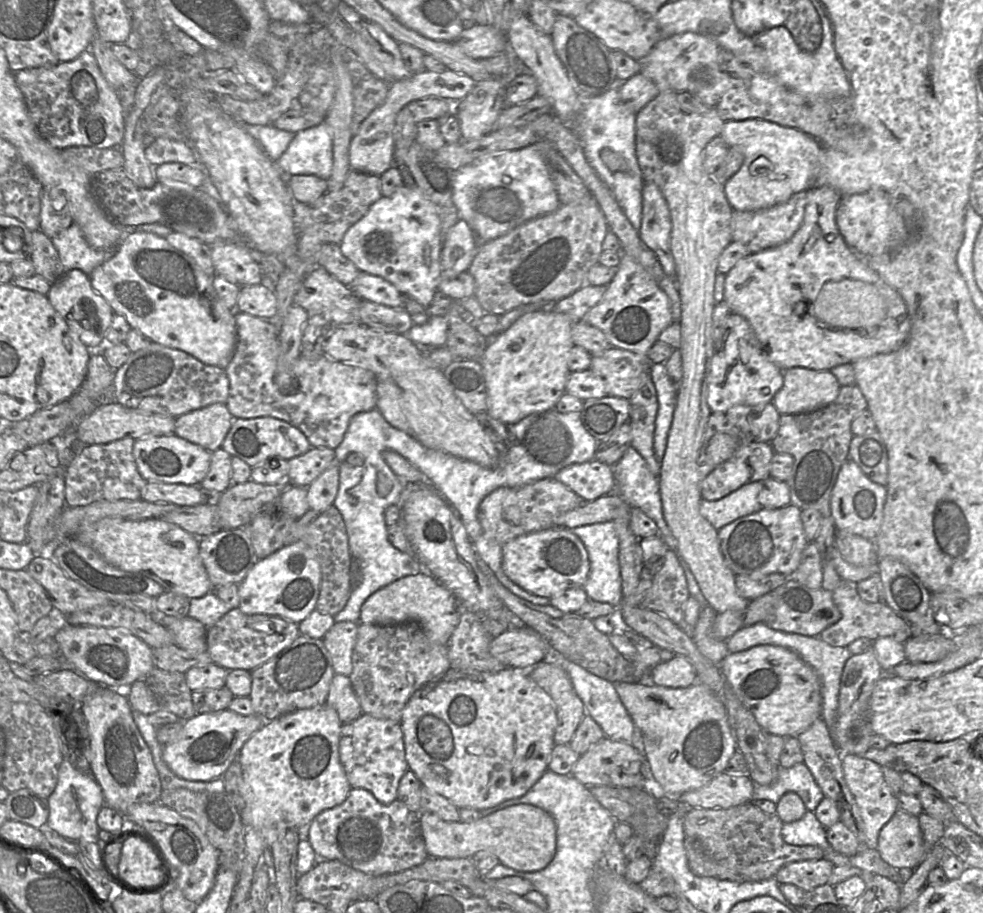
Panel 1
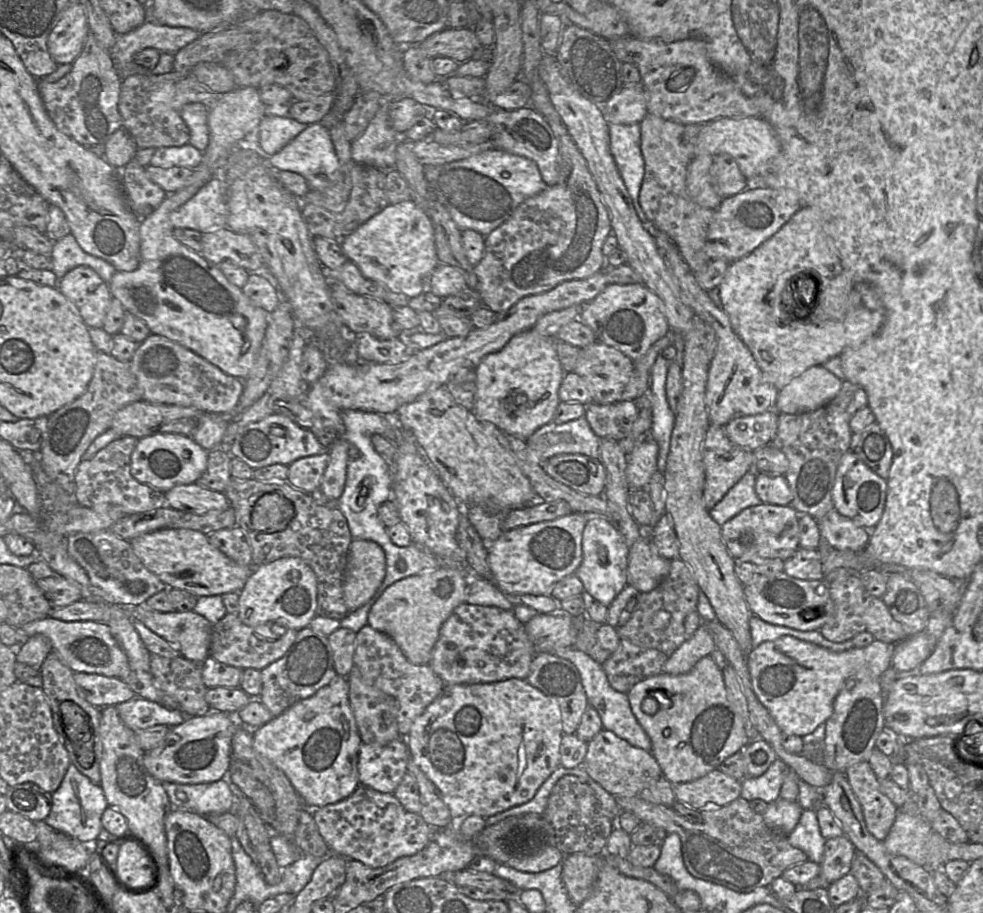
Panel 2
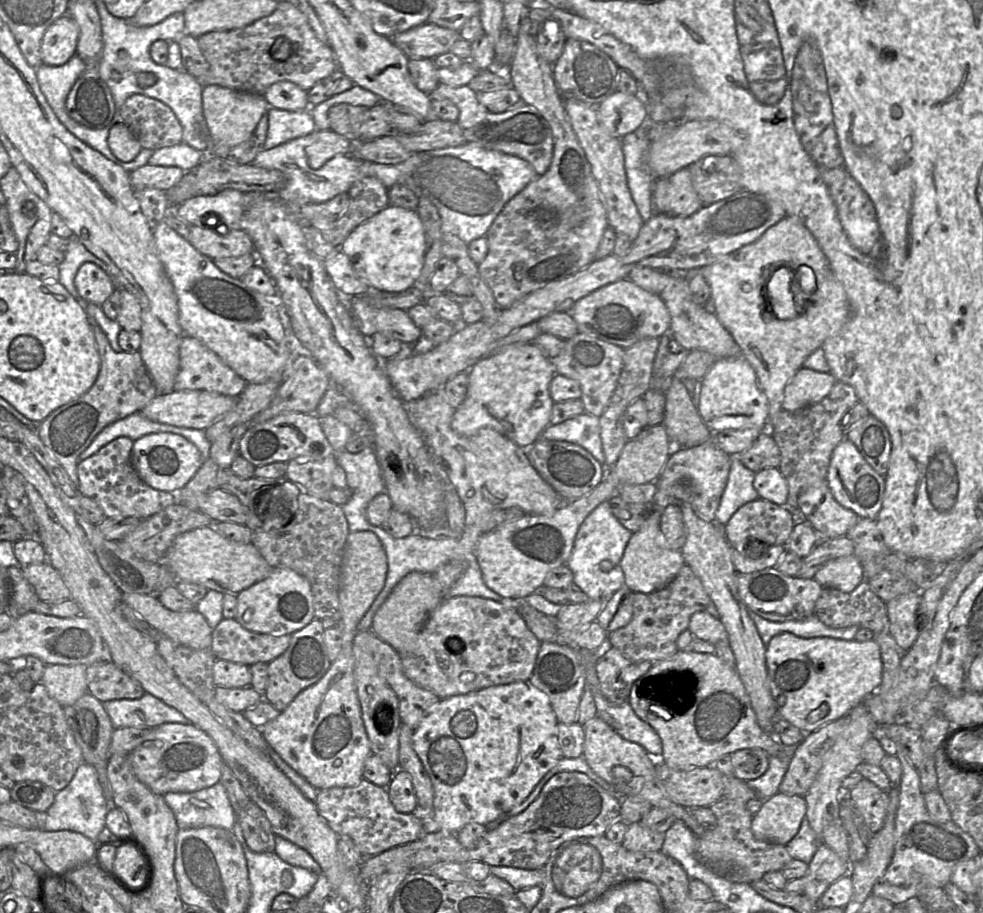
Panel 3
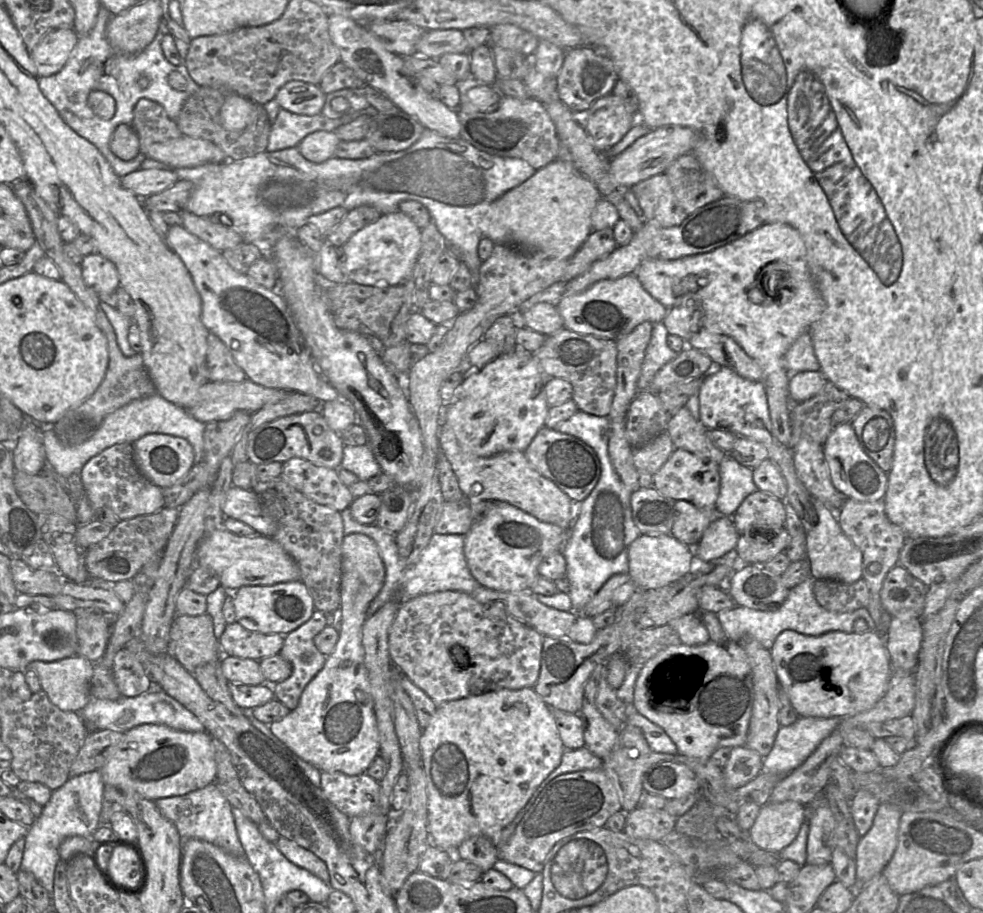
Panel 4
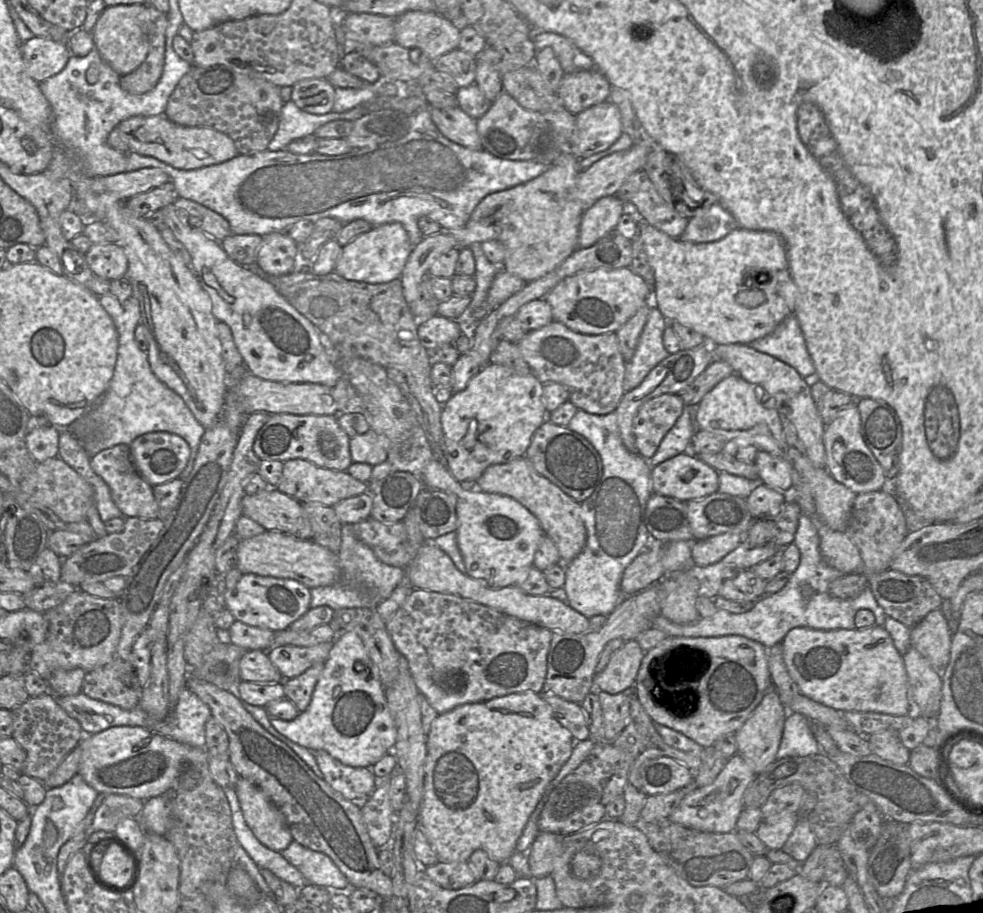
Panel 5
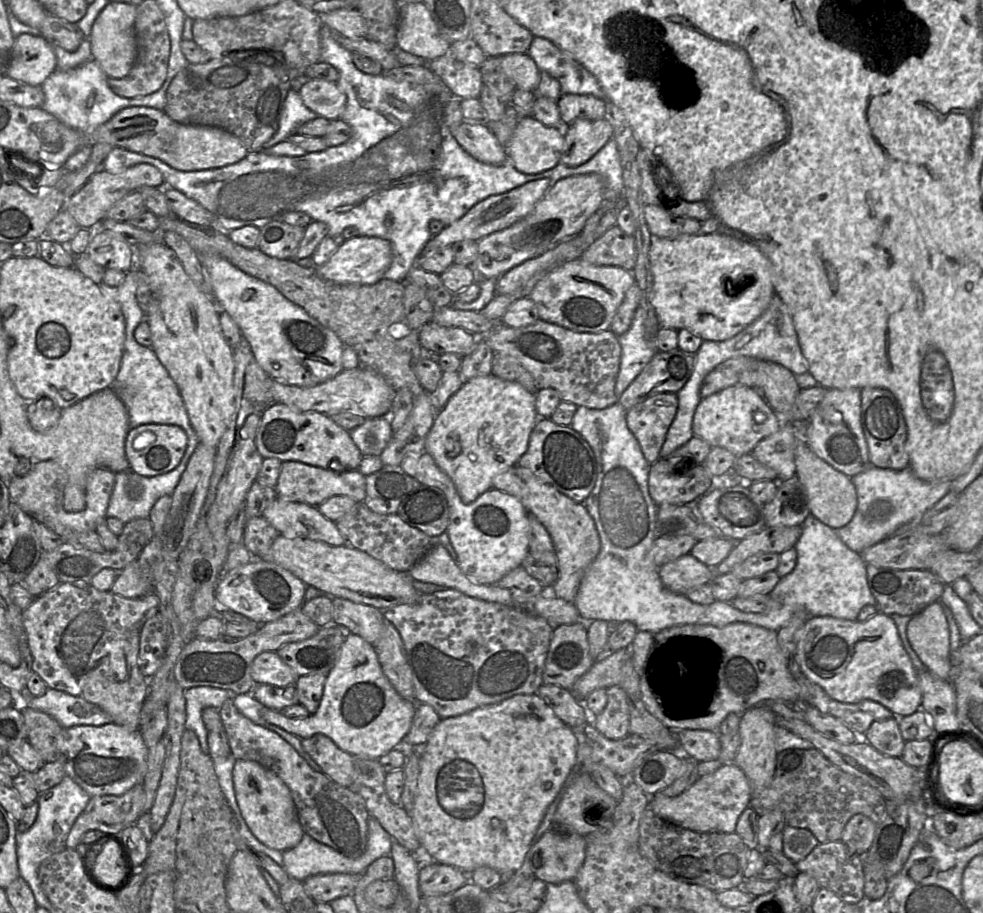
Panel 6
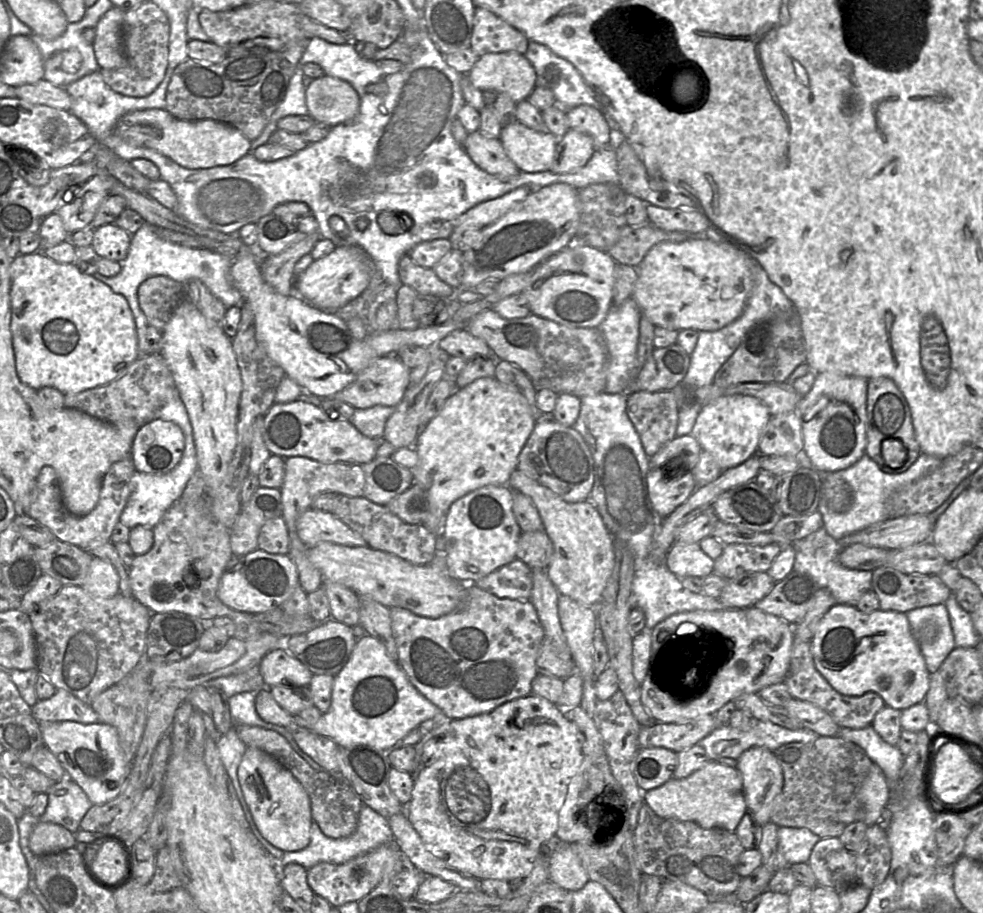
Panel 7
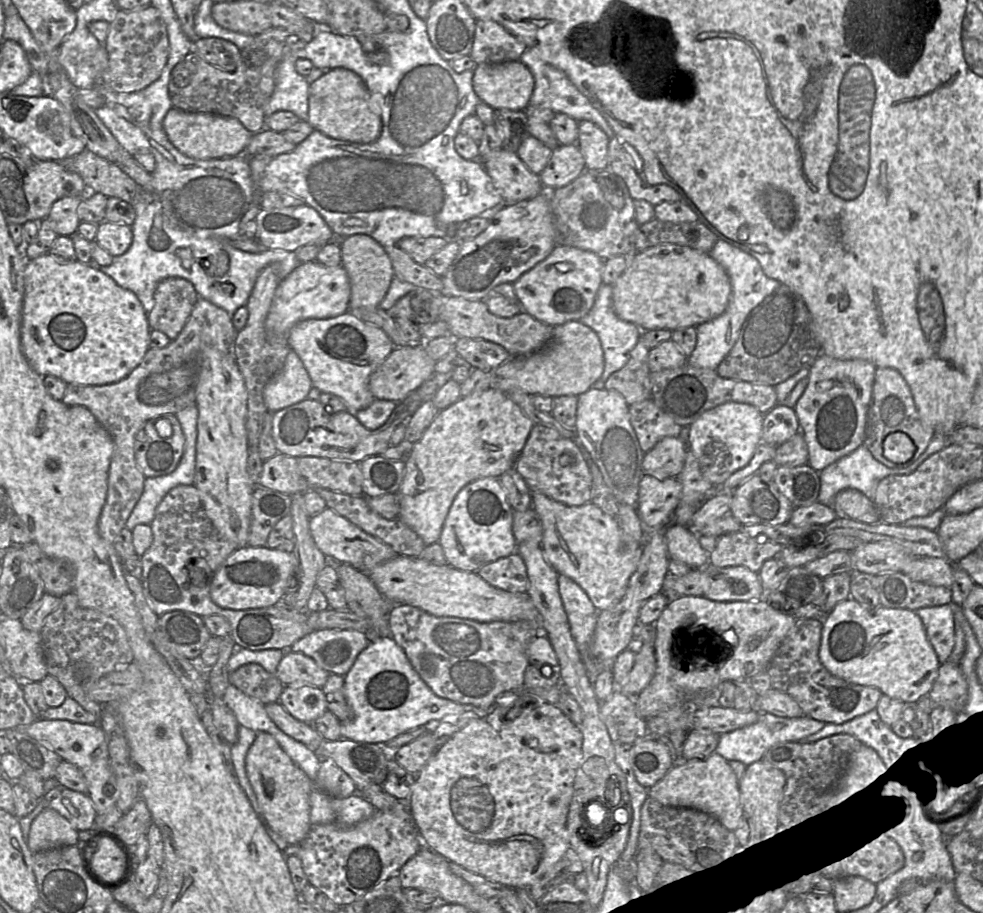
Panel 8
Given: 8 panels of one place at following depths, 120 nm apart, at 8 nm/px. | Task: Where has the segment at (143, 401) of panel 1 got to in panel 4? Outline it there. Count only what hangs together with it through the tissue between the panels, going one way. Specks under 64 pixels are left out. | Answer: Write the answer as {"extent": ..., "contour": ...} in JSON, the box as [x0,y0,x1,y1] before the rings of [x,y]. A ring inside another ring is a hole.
{"extent":[206,333,246,382],"contour":[[[213,333],[207,337],[206,365],[209,382],[240,382],[246,378],[226,345]]]}

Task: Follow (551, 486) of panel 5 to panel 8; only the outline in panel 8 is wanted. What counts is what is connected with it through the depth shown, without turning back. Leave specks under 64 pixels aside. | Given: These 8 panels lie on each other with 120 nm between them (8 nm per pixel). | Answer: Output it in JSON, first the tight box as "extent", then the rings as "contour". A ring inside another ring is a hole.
{"extent":[531,491,642,612],"contour":[[[531,491],[531,506],[542,524],[541,548],[551,567],[573,580],[598,612],[615,606],[637,569],[642,555],[641,543],[624,534],[611,516],[591,502],[566,506],[541,492]]]}

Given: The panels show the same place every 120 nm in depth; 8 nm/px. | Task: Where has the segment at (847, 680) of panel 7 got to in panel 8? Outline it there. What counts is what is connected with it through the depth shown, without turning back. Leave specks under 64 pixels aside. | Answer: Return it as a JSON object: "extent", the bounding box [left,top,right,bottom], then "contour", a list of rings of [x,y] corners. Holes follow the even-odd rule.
{"extent":[819,598,941,704],"contour":[[[852,598],[838,603],[824,617],[819,659],[832,675],[875,687],[905,704],[928,697],[941,666],[915,611],[884,606],[870,610]]]}

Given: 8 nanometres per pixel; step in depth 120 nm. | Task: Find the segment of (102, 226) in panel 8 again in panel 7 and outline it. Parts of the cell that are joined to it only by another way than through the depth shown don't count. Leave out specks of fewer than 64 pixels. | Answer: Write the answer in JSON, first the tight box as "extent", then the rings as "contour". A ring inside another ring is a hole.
{"extent":[91,223,131,262],"contour":[[[114,223],[94,229],[91,247],[99,258],[122,262],[129,251],[131,234]]]}

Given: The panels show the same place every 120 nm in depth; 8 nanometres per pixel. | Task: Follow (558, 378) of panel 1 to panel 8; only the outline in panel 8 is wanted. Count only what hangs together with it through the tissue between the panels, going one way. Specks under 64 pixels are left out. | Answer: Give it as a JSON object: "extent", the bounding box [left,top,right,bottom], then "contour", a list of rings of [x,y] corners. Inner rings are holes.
{"extent":[396,388,534,546],"contour":[[[495,388],[460,398],[435,416],[421,439],[404,461],[405,472],[396,493],[400,501],[399,519],[410,527],[426,546],[439,542],[442,528],[456,495],[470,482],[480,478],[499,478],[515,467],[534,423],[510,397]]]}

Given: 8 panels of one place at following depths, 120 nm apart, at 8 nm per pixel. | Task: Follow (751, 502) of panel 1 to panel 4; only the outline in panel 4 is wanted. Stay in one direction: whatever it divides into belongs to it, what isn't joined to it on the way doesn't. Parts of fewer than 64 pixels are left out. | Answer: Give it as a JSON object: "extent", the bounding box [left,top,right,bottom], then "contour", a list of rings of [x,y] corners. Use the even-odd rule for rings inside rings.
{"extent":[716,454,757,517],"contour":[[[726,454],[719,464],[720,493],[716,508],[724,516],[732,517],[741,503],[757,490],[753,469],[740,464],[731,454]]]}

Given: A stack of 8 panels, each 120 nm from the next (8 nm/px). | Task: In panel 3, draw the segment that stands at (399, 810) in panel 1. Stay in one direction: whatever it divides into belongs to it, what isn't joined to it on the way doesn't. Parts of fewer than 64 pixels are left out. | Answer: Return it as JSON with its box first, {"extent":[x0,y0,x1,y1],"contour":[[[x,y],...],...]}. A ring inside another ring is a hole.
{"extent":[316,779,424,857],"contour":[[[362,779],[353,787],[331,787],[318,791],[316,808],[338,836],[349,836],[365,857],[414,842],[424,834],[424,820],[417,813],[398,812],[390,801],[386,787]]]}

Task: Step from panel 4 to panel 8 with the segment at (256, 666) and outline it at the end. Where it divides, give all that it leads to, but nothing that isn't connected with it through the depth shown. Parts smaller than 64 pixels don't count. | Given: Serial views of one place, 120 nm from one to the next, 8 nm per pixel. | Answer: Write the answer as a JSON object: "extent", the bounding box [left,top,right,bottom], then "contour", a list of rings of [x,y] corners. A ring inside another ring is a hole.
{"extent":[275,650,330,689],"contour":[[[287,650],[275,675],[285,686],[314,686],[321,689],[330,673],[303,653]]]}

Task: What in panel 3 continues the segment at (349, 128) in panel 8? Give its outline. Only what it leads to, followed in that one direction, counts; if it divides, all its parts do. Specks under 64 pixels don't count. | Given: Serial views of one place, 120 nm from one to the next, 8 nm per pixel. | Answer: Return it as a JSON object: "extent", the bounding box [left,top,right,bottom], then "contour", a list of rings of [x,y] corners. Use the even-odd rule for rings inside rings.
{"extent":[262,81,309,111],"contour":[[[278,81],[271,84],[262,94],[270,107],[302,111],[309,109],[308,92],[290,81]]]}

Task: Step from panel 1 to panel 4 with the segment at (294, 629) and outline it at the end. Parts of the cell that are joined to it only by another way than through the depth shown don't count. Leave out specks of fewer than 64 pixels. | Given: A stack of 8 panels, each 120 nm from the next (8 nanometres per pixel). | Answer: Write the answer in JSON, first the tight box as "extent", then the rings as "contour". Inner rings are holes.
{"extent":[218,621,284,661],"contour":[[[235,621],[226,624],[218,643],[222,655],[259,661],[279,654],[284,644],[284,636],[250,631]]]}

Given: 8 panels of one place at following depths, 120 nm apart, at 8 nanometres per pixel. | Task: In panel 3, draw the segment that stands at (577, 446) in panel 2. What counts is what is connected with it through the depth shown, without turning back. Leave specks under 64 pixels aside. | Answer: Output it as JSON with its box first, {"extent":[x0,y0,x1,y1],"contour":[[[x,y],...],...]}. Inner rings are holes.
{"extent":[541,412,605,467],"contour":[[[587,412],[569,418],[559,424],[549,424],[541,436],[547,440],[566,441],[590,452],[605,467],[599,418]]]}

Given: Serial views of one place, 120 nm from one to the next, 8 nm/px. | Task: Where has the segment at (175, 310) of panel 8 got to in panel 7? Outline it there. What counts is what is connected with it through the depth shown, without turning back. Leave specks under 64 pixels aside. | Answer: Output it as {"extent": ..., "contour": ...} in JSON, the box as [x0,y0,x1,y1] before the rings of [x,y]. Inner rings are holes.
{"extent":[138,276,185,330],"contour":[[[152,276],[140,284],[138,303],[148,325],[163,330],[184,298],[185,286],[167,276]]]}

